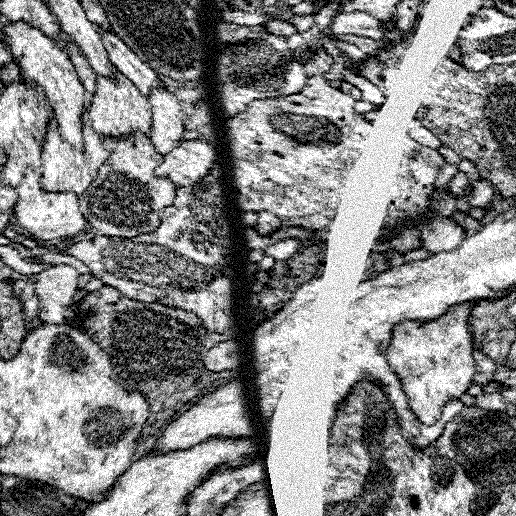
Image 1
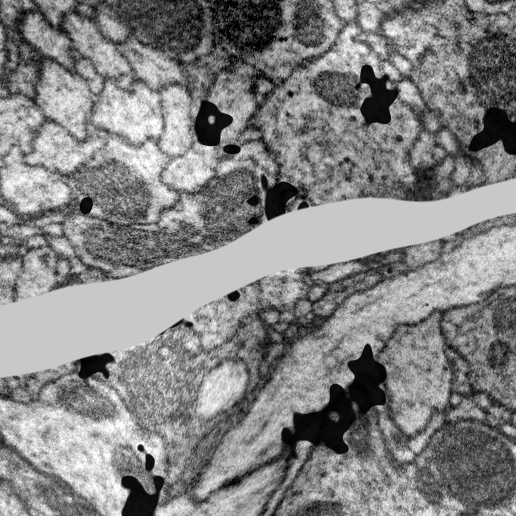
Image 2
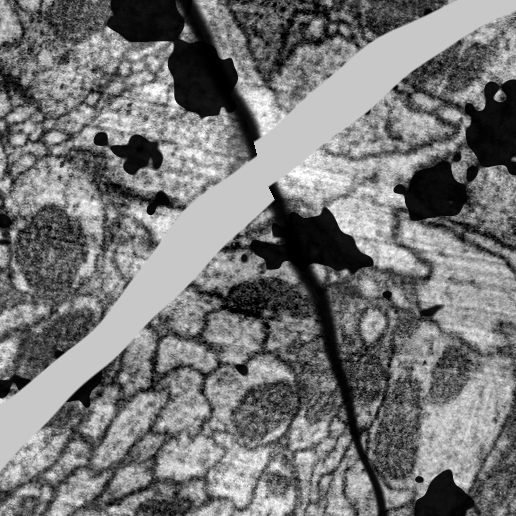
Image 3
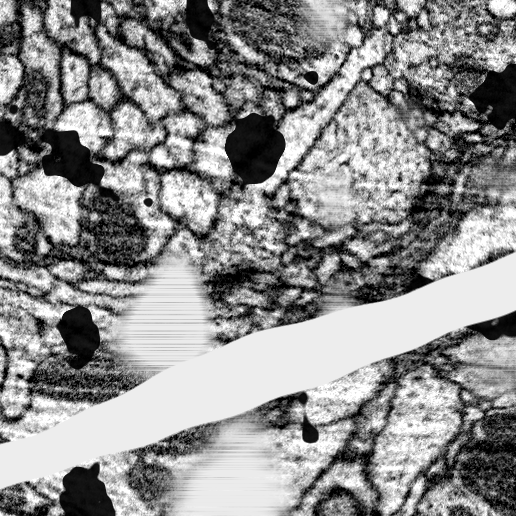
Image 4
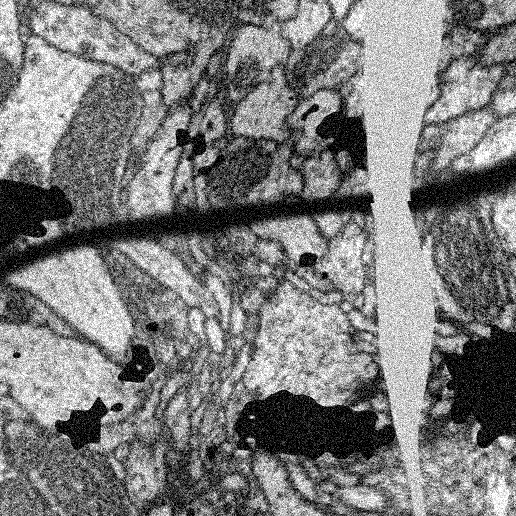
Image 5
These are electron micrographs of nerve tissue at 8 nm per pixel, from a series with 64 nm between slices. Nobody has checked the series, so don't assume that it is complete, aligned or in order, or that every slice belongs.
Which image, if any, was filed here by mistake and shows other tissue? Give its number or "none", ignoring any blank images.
none

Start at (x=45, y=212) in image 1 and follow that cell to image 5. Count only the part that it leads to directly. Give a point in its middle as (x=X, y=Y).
(x=250, y=58)

